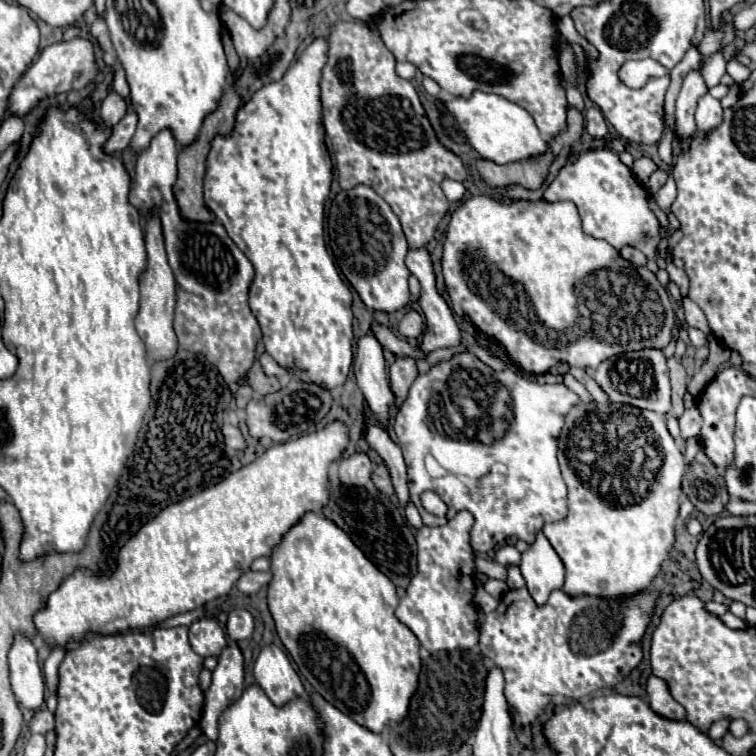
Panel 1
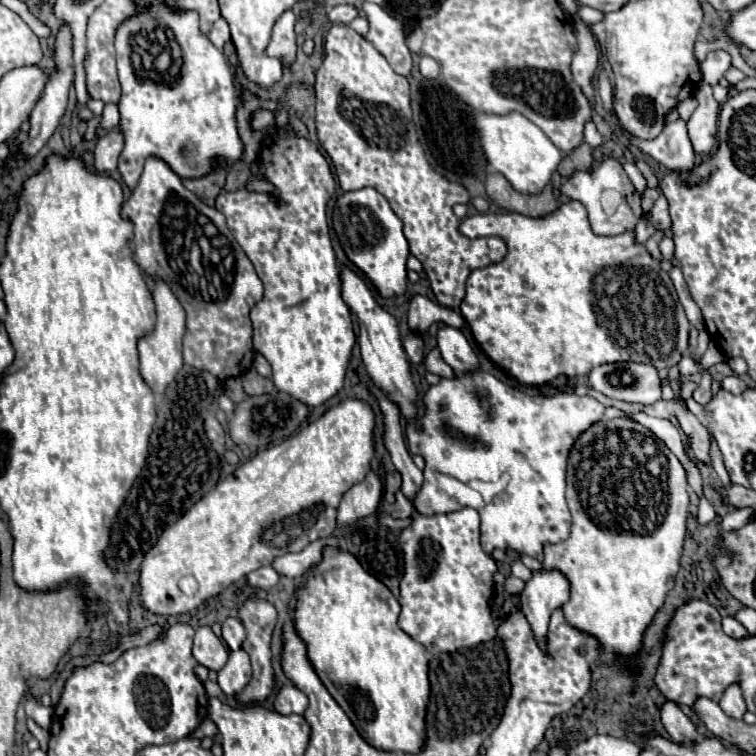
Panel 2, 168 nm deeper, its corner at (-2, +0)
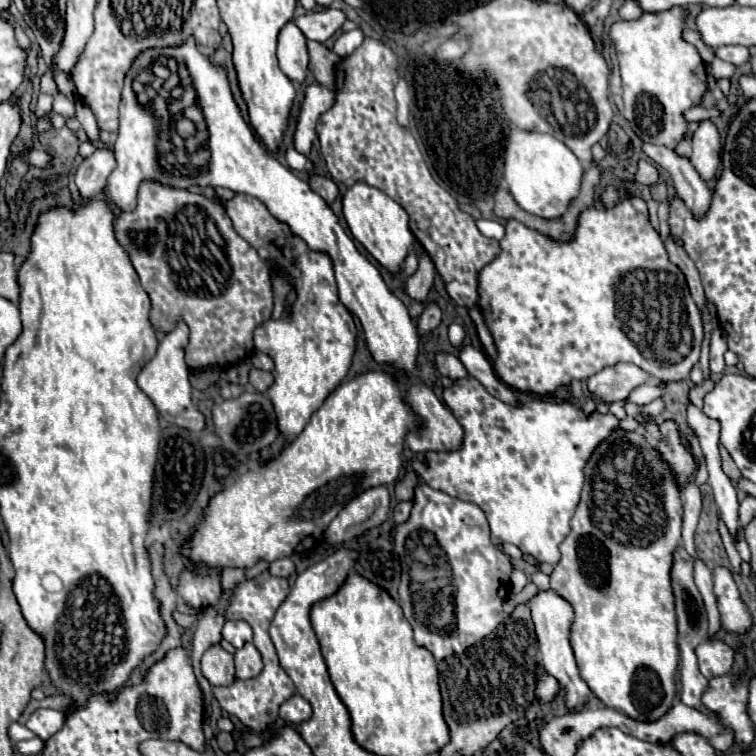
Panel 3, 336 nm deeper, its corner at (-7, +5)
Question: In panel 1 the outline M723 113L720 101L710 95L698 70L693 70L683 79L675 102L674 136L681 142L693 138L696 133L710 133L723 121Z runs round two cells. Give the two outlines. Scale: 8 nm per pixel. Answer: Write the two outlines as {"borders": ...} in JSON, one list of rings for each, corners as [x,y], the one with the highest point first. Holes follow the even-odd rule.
{"borders":[[[[698,70],[689,72],[683,79],[674,110],[674,136],[679,142],[693,138],[697,133],[694,109],[702,94],[708,92]]],[[[709,92],[702,94],[694,109],[694,121],[697,133],[710,133],[723,121],[724,110],[721,103],[712,97]]]]}

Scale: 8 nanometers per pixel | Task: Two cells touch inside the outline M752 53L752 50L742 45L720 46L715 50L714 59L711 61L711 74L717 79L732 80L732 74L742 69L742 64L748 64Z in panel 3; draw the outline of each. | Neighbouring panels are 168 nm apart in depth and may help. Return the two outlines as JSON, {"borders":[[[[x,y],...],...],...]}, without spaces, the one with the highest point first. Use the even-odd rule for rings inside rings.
{"borders":[[[[726,45],[720,46],[715,50],[715,56],[721,60],[734,64],[739,69],[742,69],[742,64],[748,64],[752,55],[752,50],[742,45]]],[[[714,56],[714,59],[711,61],[711,74],[719,78],[729,78],[732,80],[734,76],[734,72],[738,72],[739,68],[734,66],[734,64],[725,62],[724,60],[721,60],[718,58],[718,56]]]]}

